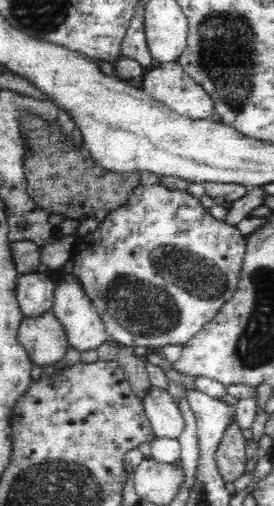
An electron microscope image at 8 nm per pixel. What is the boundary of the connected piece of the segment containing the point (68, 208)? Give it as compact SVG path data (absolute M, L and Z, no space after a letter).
M21 113L20 124L28 138L24 169L29 196L49 213L65 213L69 219L101 222L111 211L123 207L140 185L138 173L107 171L95 163L85 147L73 147L71 137L62 134L59 124L45 124L41 118Z

